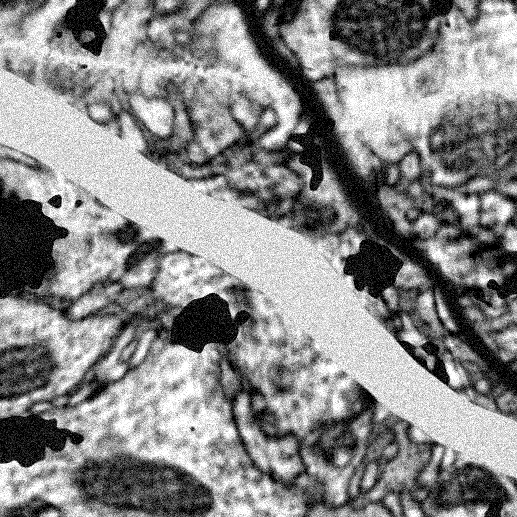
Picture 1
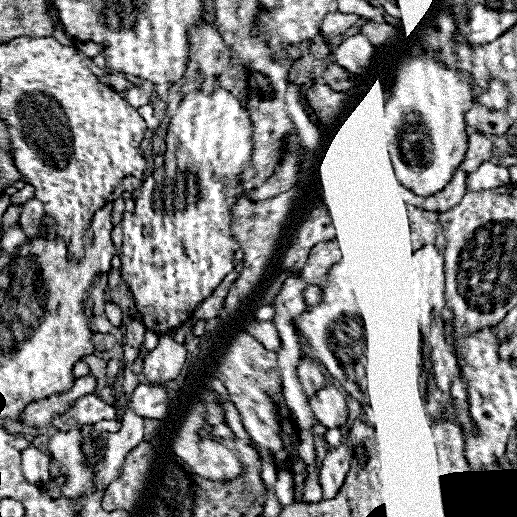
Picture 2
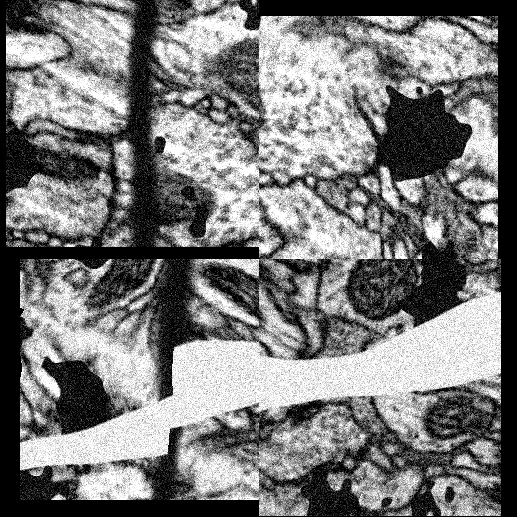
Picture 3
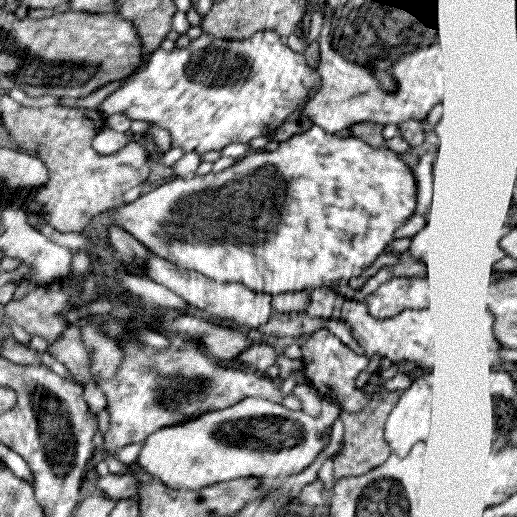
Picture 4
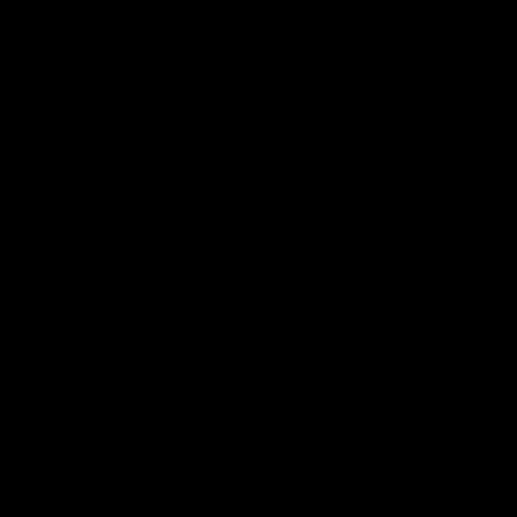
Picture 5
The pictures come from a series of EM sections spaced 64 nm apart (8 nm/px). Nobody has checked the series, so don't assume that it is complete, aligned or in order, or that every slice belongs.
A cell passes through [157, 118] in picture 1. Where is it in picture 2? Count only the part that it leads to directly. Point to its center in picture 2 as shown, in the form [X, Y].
[354, 56]

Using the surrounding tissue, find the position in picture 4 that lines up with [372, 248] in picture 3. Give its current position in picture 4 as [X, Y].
[418, 103]

